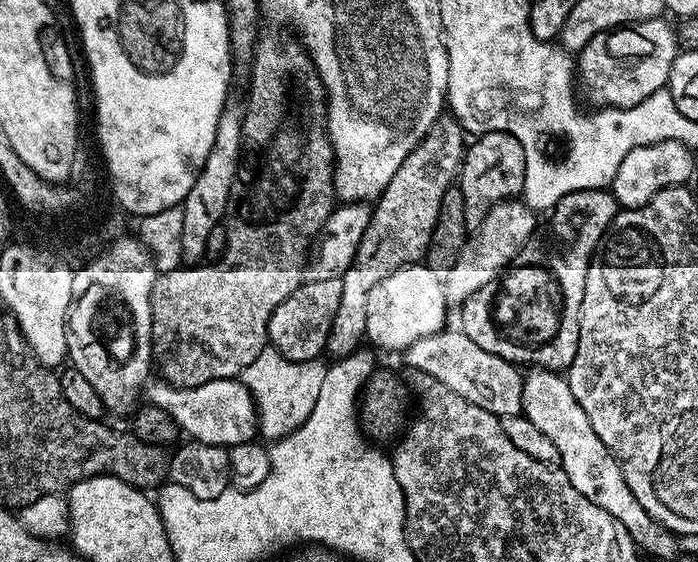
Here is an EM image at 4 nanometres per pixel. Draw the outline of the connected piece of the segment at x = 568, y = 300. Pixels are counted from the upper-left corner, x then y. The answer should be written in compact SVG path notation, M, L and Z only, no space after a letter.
M587 188L574 194L566 194L561 198L547 217L548 225L533 234L520 250L522 262L550 264L550 266L540 266L550 270L536 270L534 264L518 266L513 263L507 271L490 281L488 285L482 286L472 297L459 305L459 327L470 338L470 342L478 342L482 350L490 350L490 354L498 354L498 358L508 360L517 366L532 364L528 366L533 369L546 368L549 372L559 373L567 370L574 362L574 354L578 350L580 307L582 294L586 290L588 262L600 247L600 241L604 239L605 232L612 225L617 211L617 202L608 190Z

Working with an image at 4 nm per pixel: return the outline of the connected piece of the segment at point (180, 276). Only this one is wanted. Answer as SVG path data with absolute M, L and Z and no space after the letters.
M272 28L269 32L261 31L256 37L256 49L250 69L252 77L248 80L248 100L246 99L244 104L240 161L238 162L238 170L234 174L234 186L230 186L228 207L224 210L224 220L228 230L224 252L211 262L200 262L195 266L181 266L169 272L159 273L154 282L154 290L150 290L154 368L157 373L160 371L159 379L163 383L172 384L175 388L193 388L194 386L202 386L206 382L231 380L239 377L241 372L246 370L262 354L262 350L269 343L268 323L271 315L305 279L306 261L310 255L310 249L317 237L323 233L324 223L328 221L329 216L334 211L334 189L332 187L334 153L327 130L328 94L325 92L322 78L318 74L314 62L308 57L308 52L304 49L303 44L295 35L289 34L287 31L284 32Z

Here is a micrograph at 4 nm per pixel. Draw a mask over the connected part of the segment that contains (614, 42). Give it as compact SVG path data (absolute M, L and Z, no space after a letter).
M644 22L627 24L621 28L611 28L609 32L594 34L590 42L578 53L576 72L584 92L600 108L629 108L654 94L667 85L670 70L678 51L676 28L668 23L665 28L644 28Z

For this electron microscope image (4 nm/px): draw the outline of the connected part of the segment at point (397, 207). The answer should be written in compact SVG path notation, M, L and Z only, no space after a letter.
M441 114L432 123L430 130L422 138L422 142L418 142L418 146L414 146L414 150L410 150L406 162L402 162L402 166L398 166L398 174L394 174L394 178L390 178L386 190L380 193L375 201L372 217L366 226L366 234L362 234L362 242L356 251L356 261L349 266L342 278L342 300L338 305L338 312L334 316L326 347L329 353L333 352L333 357L349 356L361 345L359 342L360 340L362 342L365 337L366 302L370 299L370 290L374 290L374 286L378 286L378 282L382 282L382 278L394 274L394 270L404 268L407 264L421 263L427 257L428 243L440 217L442 198L446 194L446 190L453 187L460 165L466 160L464 139L466 139L464 127L456 121L455 116Z

